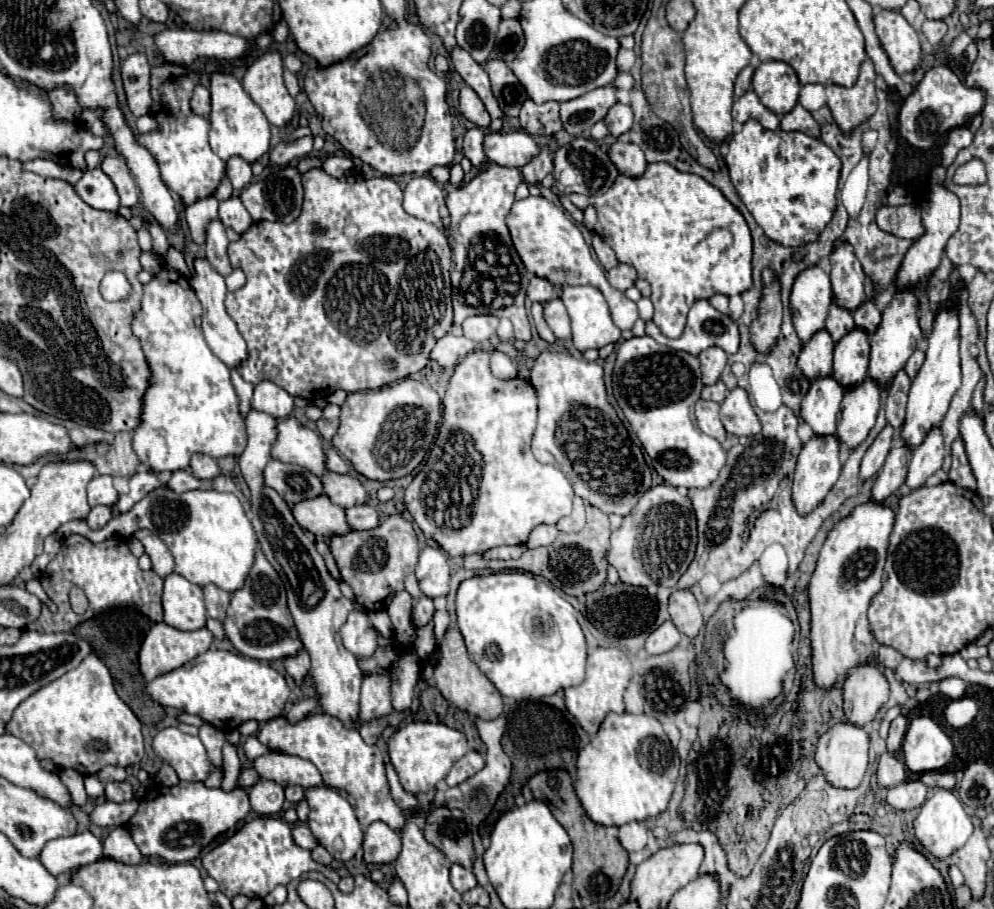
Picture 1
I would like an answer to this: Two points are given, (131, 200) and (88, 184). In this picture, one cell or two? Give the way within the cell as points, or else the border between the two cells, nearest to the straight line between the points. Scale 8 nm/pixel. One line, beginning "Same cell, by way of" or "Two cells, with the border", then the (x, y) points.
Two cells, with the border (100, 166), (101, 169), (110, 177), (110, 180), (112, 180), (112, 182), (114, 183), (114, 186), (116, 187), (120, 199), (121, 206)

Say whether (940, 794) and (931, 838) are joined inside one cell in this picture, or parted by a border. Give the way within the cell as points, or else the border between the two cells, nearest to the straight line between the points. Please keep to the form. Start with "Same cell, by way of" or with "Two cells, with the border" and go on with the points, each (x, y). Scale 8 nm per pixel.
Same cell, by way of (935, 815)

